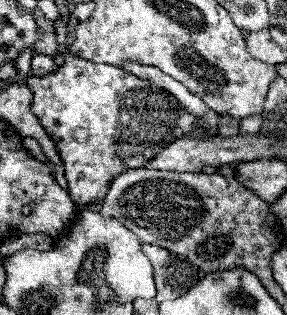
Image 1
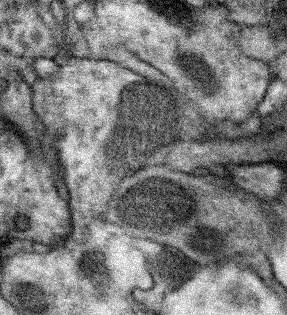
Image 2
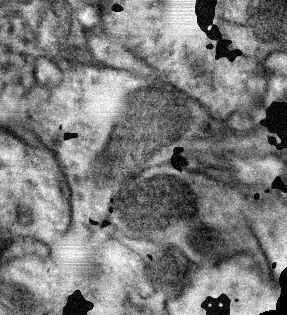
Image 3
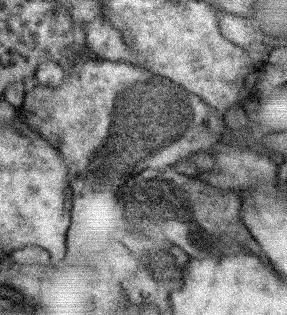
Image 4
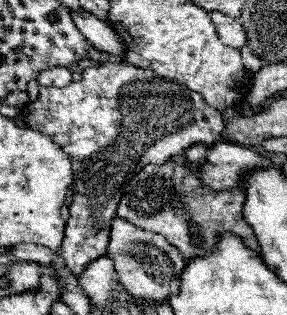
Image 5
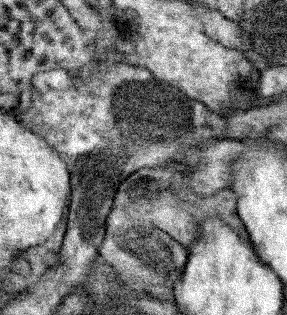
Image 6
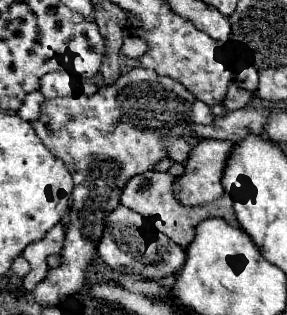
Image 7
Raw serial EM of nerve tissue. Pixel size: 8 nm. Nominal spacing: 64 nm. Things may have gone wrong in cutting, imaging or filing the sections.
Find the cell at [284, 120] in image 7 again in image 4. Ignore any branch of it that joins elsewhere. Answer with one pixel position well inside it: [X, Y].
[286, 144]

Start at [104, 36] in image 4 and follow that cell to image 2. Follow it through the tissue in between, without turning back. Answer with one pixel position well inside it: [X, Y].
[127, 60]

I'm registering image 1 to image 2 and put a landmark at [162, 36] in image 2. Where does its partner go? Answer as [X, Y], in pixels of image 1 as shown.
[166, 35]

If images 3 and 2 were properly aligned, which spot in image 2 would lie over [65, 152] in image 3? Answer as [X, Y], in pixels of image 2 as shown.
[69, 148]

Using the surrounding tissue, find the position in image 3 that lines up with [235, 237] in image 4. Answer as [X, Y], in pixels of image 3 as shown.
[234, 234]

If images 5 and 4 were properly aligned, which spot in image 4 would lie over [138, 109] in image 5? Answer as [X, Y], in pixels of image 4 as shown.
[133, 113]

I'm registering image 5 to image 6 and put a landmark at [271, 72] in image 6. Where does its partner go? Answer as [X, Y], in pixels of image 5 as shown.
[263, 72]

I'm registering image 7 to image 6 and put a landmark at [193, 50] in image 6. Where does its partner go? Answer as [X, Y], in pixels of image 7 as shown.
[193, 49]

